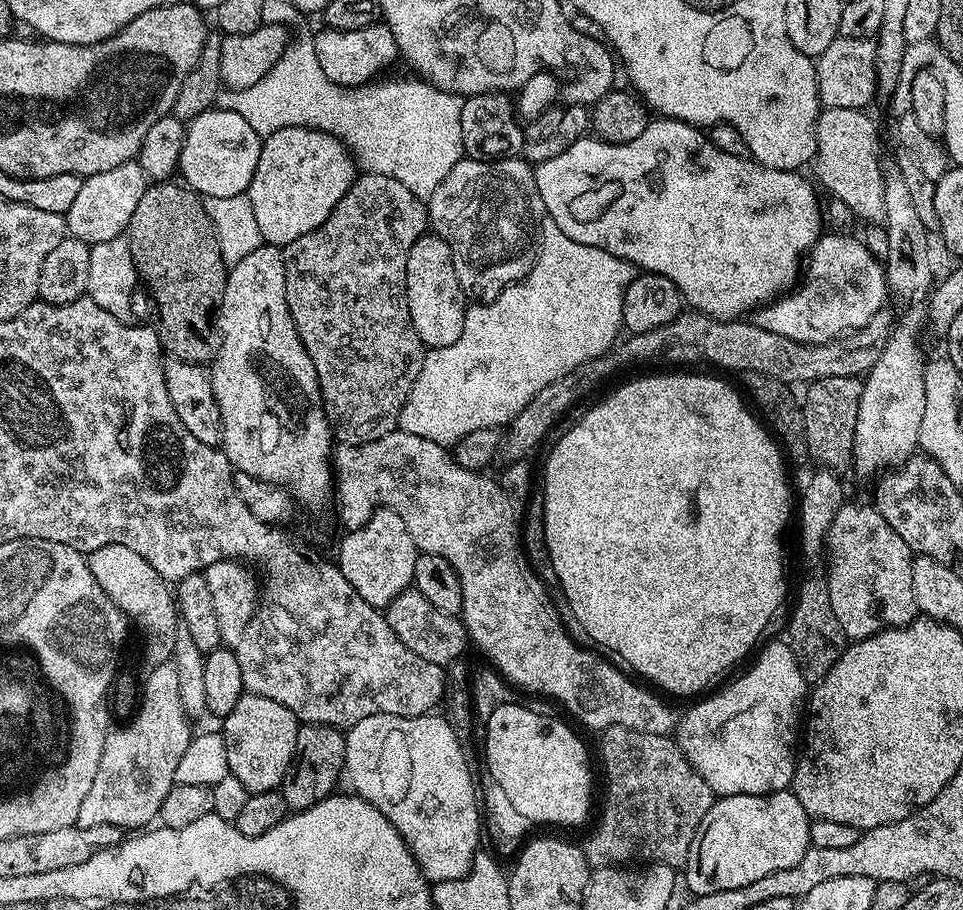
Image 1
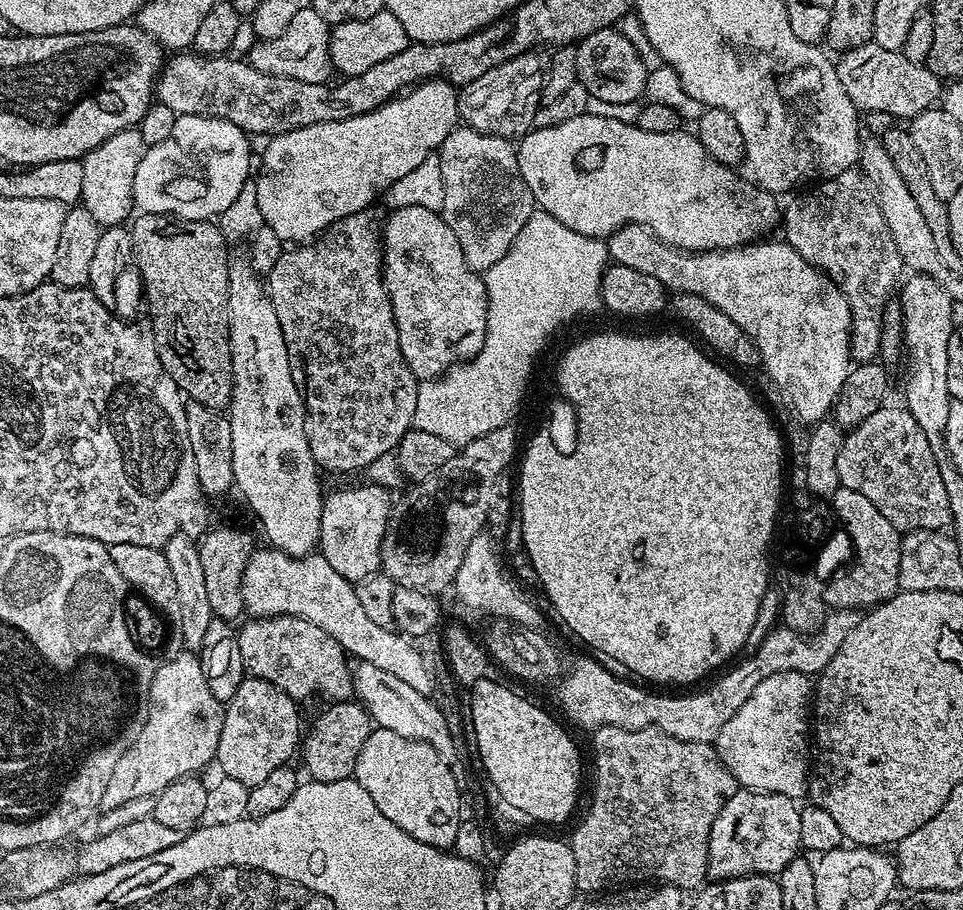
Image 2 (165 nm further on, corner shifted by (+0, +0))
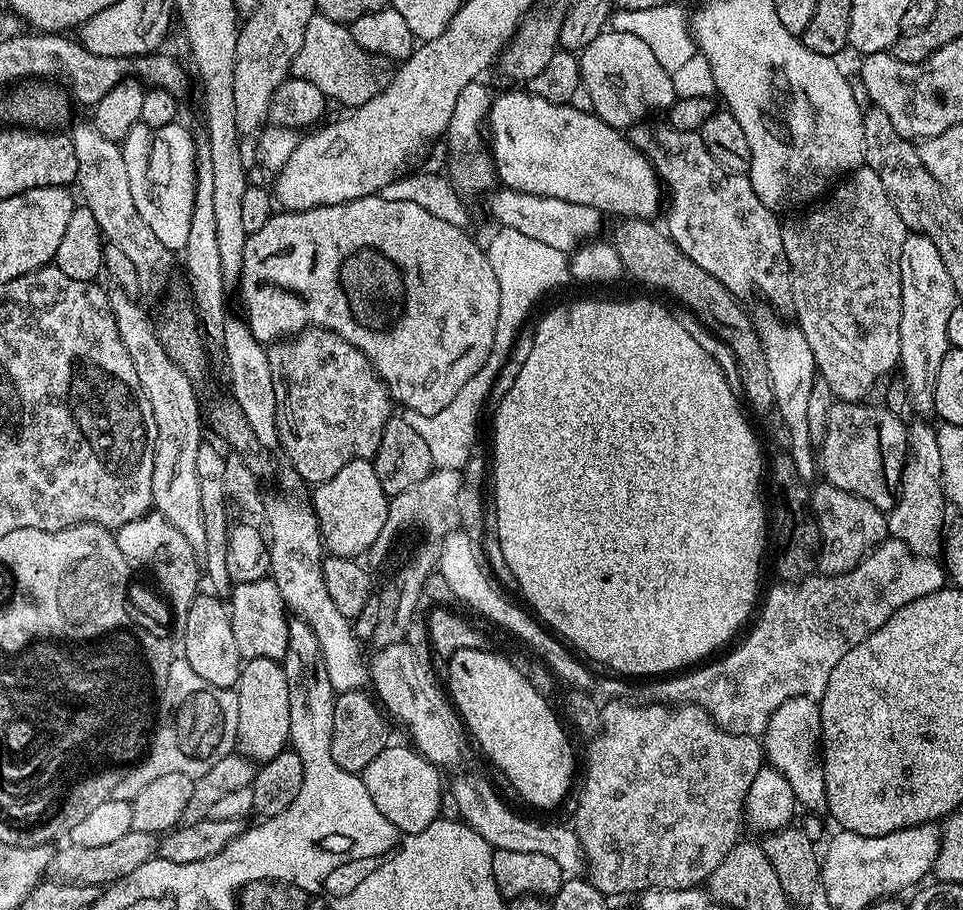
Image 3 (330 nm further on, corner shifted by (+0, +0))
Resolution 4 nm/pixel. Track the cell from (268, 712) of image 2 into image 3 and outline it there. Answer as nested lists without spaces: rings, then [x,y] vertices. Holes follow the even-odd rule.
[[[254,658],[241,667],[235,686],[238,698],[238,734],[235,751],[253,762],[274,758],[289,747],[290,690],[286,686],[283,663],[270,658]]]

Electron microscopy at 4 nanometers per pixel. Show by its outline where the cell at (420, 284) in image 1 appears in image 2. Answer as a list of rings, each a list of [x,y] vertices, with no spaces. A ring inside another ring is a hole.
[[[406,206],[405,208],[392,208],[389,213],[388,220],[386,216],[382,224],[382,247],[384,249],[384,267],[382,271],[384,274],[384,285],[394,310],[394,322],[398,330],[398,342],[402,346],[402,358],[406,358],[406,362],[416,376],[417,381],[435,380],[437,376],[442,376],[445,372],[449,372],[454,365],[474,359],[476,351],[484,345],[486,318],[488,317],[488,295],[486,294],[484,277],[465,262],[462,246],[458,246],[458,238],[454,238],[454,230],[450,230],[450,226],[446,226],[444,217],[440,212],[426,210],[426,206]]]

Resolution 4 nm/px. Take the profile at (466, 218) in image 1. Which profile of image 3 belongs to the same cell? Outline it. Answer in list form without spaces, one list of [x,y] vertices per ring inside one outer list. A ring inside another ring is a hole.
[[[480,80],[470,82],[470,86],[464,87],[462,94],[458,94],[458,103],[454,105],[454,115],[450,117],[450,126],[446,133],[448,148],[453,156],[450,179],[455,184],[457,192],[468,198],[478,195],[479,192],[491,193],[498,184],[496,166],[492,163],[492,157],[486,147],[486,136],[482,131],[488,112],[492,109],[493,99],[493,93],[488,93],[484,82]]]

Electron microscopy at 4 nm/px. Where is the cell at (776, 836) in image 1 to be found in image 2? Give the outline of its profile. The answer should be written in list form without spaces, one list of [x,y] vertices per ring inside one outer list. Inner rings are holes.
[[[737,790],[714,818],[707,879],[715,882],[739,876],[775,877],[801,851],[799,814],[797,801],[782,794]]]

